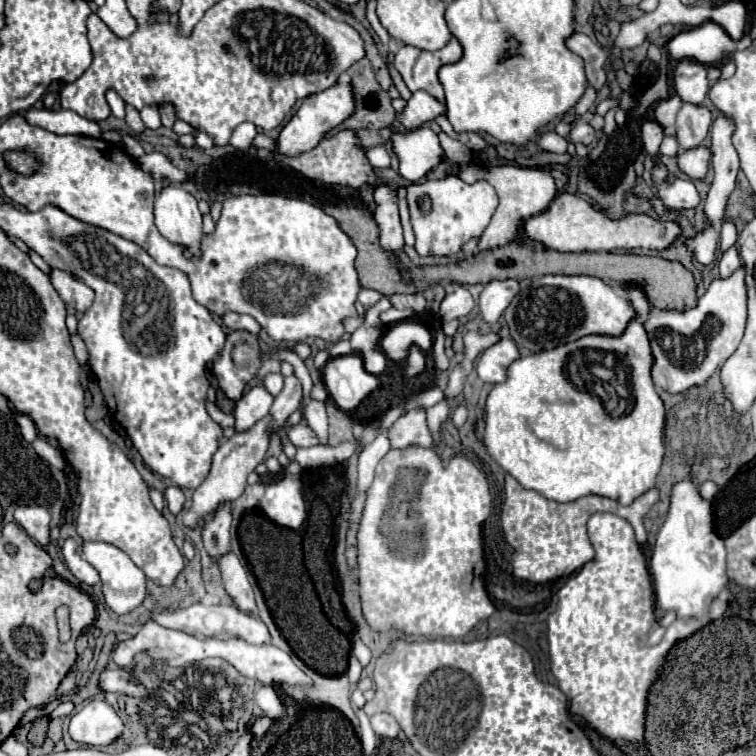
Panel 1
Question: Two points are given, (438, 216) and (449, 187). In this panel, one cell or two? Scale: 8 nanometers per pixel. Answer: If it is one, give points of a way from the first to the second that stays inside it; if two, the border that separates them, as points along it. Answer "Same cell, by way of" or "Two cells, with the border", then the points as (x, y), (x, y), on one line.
Same cell, by way of (445, 202)

